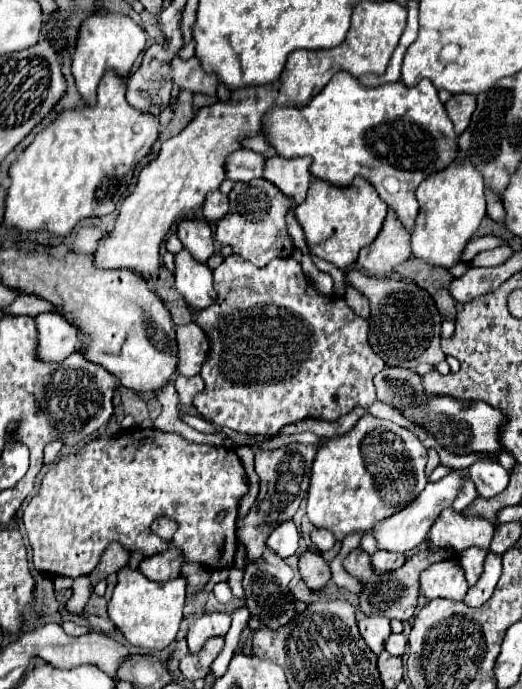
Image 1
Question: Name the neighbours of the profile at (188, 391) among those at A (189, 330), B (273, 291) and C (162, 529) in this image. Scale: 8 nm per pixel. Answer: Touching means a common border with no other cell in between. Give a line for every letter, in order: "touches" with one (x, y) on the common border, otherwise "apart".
A: touches (187, 376)
B: touches (199, 391)
C: apart

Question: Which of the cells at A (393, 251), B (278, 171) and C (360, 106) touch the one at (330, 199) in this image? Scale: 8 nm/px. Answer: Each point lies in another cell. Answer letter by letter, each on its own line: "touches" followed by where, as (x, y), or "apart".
A: touches (376, 236)
B: touches (306, 193)
C: touches (351, 183)

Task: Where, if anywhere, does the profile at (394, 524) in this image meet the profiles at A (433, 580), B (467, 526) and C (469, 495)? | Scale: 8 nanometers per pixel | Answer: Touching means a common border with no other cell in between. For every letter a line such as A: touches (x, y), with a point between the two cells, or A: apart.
A: apart
B: touches (434, 520)
C: touches (458, 490)

